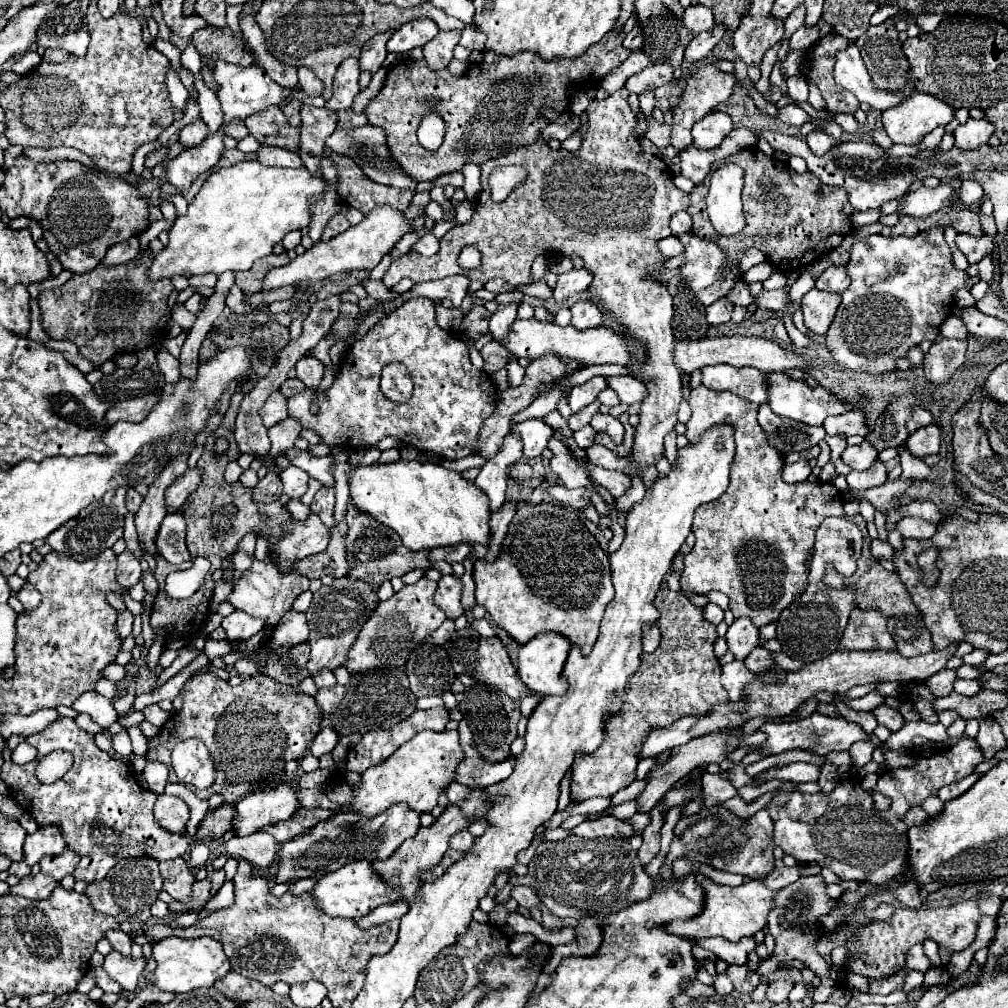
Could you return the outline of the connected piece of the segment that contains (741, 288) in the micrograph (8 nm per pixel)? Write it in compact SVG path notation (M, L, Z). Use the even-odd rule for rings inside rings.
M742 280L736 283L735 287L730 290L726 296L735 306L748 306L754 302L754 298L750 294L747 284Z

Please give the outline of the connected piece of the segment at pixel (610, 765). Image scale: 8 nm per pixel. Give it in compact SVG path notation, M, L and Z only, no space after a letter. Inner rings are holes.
M660 589L656 593L656 607L660 611L660 645L654 653L642 653L640 667L630 679L622 713L606 723L604 743L594 753L578 753L574 759L570 801L616 795L634 781L639 763L636 747L642 745L652 727L668 727L682 717L704 717L714 705L730 701L720 683L722 665L714 655L714 641L718 637L716 627L704 621L702 611L694 607L682 591L674 593L670 589Z

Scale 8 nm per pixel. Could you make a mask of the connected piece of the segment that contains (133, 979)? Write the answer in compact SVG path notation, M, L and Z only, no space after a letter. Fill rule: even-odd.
M112 951L110 955L106 955L102 967L116 983L120 983L122 989L134 991L136 983L138 983L138 975L146 967L146 961L144 961L144 957L132 959L132 957L122 957L118 951Z

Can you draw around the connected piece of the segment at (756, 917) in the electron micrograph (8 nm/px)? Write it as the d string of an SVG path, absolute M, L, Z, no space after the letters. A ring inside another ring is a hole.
M698 875L698 881L706 889L704 909L692 919L684 919L684 921L678 919L678 921L666 923L664 931L674 933L674 935L682 935L682 937L690 937L690 939L720 935L724 939L738 941L744 935L754 935L756 931L766 927L768 913L774 907L774 891L770 891L766 885L762 885L762 881L746 881L740 887L718 885L704 875Z

